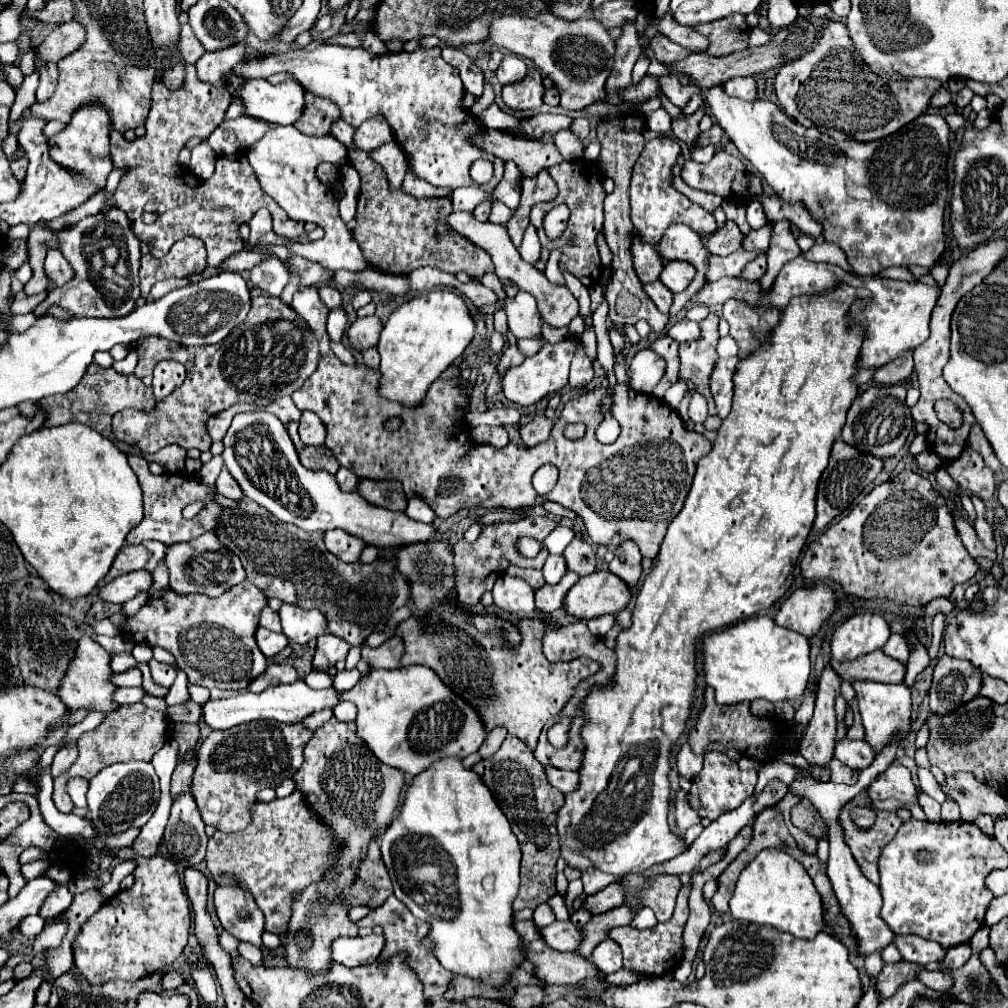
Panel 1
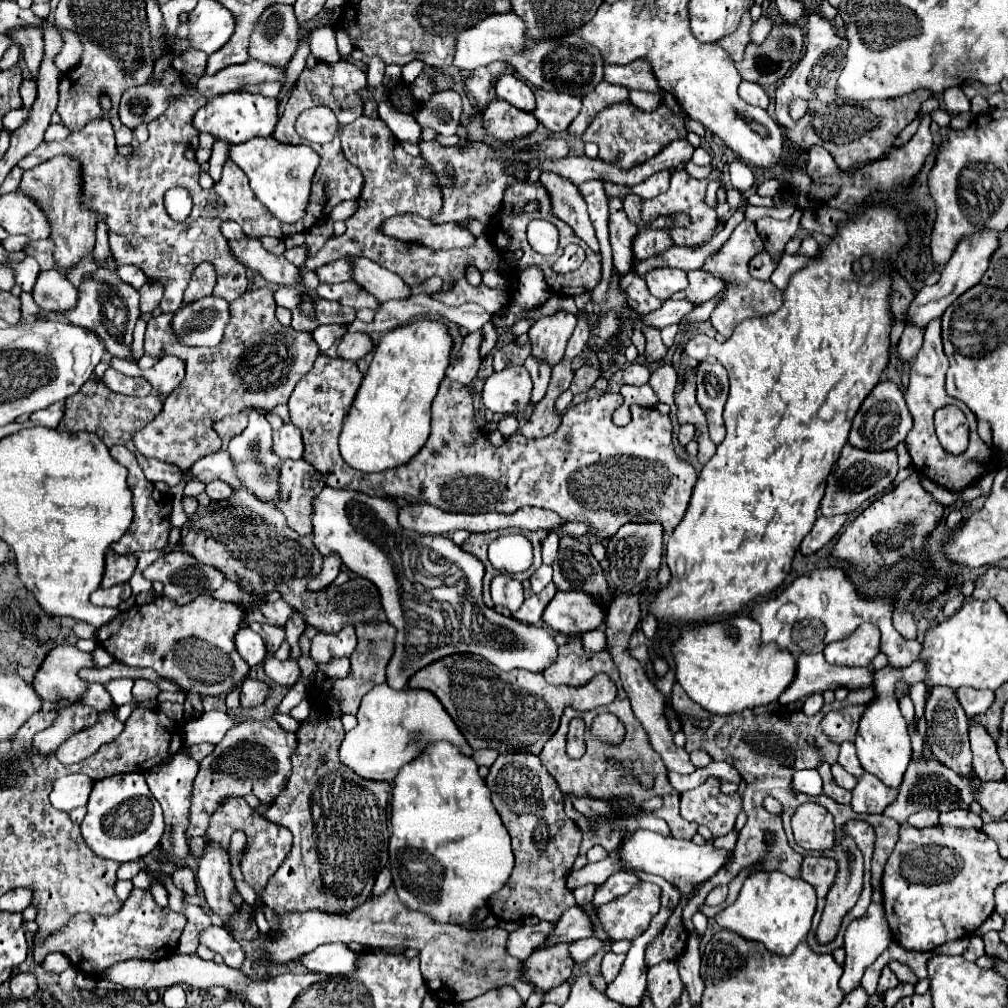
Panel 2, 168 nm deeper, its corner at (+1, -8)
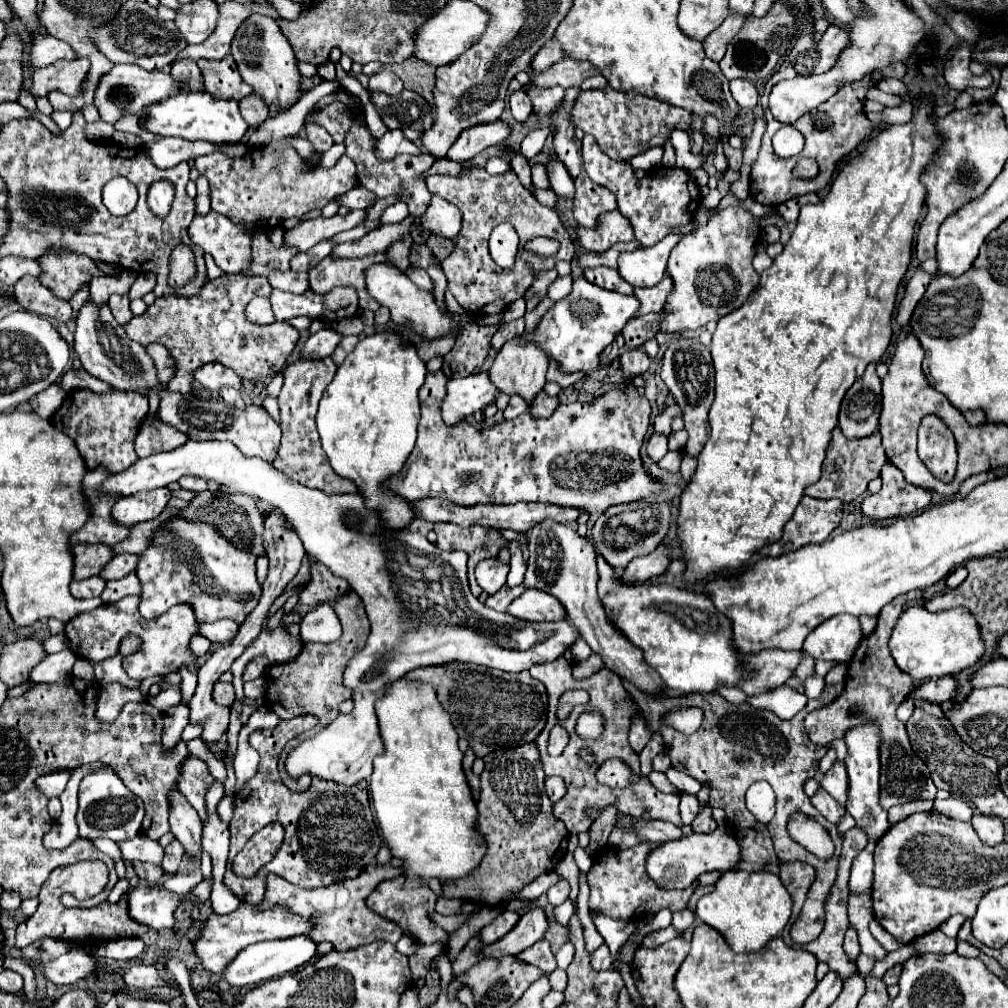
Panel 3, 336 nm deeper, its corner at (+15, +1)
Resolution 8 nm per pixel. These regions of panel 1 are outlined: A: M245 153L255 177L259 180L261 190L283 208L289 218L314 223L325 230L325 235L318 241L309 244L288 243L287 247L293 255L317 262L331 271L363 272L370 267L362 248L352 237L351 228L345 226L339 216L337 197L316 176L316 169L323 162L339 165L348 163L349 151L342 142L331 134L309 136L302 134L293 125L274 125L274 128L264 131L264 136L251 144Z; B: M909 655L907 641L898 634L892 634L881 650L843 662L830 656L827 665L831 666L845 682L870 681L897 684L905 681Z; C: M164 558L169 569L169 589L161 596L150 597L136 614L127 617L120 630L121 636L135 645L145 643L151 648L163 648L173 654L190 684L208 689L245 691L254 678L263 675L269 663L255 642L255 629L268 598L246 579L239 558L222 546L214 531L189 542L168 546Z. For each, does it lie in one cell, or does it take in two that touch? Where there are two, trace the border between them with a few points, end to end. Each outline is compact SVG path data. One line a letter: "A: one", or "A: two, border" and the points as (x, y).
A: one
B: two, border (881, 649), (886, 655), (896, 659), (905, 667)
C: two, border (245, 579), (216, 596), (202, 592), (183, 595), (169, 589)

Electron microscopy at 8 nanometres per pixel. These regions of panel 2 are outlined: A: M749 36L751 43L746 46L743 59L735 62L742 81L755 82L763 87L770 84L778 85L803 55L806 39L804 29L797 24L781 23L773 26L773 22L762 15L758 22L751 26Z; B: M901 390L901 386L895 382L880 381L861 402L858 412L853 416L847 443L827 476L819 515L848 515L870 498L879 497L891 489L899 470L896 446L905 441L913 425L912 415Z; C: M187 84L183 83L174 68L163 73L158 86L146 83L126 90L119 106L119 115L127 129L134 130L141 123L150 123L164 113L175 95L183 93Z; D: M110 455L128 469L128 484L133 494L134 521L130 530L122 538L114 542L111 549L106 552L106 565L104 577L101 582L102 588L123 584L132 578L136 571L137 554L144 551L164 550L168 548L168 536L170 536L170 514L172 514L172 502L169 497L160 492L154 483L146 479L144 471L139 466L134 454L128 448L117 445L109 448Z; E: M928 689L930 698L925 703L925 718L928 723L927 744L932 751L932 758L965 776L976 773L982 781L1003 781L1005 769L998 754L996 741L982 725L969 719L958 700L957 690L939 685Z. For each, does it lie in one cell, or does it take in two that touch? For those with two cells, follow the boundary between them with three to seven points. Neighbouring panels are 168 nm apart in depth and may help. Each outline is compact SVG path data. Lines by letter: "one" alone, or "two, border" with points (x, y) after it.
A: two, border (773, 26), (763, 40), (759, 43), (751, 43)
B: two, border (847, 443), (849, 442), (855, 447), (868, 451), (895, 449)
C: one
D: two, border (110, 549), (118, 553), (136, 554)
E: two, border (969, 719), (968, 740), (972, 754), (971, 765), (973, 772)

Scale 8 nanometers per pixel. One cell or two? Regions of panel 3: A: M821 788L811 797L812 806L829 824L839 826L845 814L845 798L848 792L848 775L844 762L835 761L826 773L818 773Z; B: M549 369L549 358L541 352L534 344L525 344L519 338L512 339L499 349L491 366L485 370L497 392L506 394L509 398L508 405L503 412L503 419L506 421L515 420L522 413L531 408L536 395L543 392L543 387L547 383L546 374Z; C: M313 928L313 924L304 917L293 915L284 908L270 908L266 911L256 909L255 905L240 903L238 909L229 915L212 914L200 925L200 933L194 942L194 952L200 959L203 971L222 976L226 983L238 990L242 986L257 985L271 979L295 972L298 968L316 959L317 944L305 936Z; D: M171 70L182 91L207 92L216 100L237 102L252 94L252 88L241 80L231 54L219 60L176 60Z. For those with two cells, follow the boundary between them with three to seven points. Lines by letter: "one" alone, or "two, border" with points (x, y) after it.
A: two, border (821, 787), (832, 796), (843, 806)
B: two, border (508, 397), (510, 395), (517, 395), (529, 407)
C: two, border (304, 934), (300, 933), (285, 938), (253, 942), (242, 948), (221, 970), (220, 974)
D: two, border (197, 62), (202, 77), (206, 91)

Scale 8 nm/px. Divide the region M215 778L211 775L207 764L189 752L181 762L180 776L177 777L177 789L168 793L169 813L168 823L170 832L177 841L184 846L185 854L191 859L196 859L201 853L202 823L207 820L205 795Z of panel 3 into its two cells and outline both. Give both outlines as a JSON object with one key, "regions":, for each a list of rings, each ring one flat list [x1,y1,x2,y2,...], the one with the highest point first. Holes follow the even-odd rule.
{"regions":[[[189,752,184,762,181,762,177,789,203,820,207,820,205,795,213,781,215,778,211,775,207,764,196,757,196,754]],[[178,789,168,793,170,832,184,846,185,854,196,859,201,853,202,823,198,813]]]}

